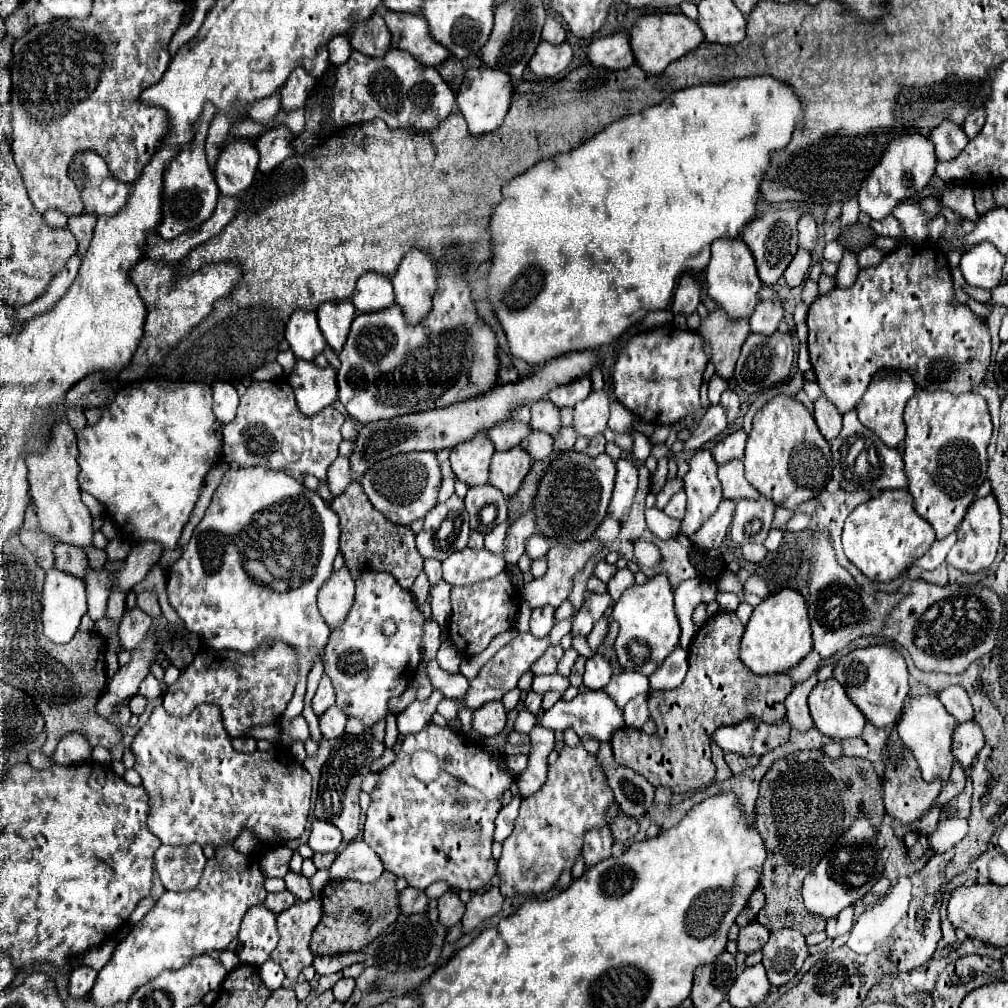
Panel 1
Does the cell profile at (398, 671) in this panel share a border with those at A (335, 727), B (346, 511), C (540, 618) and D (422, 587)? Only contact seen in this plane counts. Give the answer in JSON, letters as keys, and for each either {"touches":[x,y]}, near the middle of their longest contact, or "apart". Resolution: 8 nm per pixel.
{"A":{"touches":[342,710]},"B":{"touches":[391,575]},"C":"apart","D":{"touches":[414,598]}}

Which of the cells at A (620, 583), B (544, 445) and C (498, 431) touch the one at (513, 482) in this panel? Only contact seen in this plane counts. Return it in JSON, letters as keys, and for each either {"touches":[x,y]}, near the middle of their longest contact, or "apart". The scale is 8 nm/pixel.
{"A":"apart","B":{"touches":[526,451]},"C":{"touches":[508,449]}}

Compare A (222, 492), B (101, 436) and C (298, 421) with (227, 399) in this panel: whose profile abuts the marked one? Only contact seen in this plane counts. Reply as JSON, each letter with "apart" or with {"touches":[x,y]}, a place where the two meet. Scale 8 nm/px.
{"A":"apart","B":{"touches":[211,407]},"C":{"touches":[235,413]}}

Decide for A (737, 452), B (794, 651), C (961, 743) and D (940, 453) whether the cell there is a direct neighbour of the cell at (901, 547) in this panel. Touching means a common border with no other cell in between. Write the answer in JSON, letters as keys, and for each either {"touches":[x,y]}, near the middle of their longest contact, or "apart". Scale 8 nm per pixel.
{"A":"apart","B":"apart","C":"apart","D":{"touches":[920,515]}}

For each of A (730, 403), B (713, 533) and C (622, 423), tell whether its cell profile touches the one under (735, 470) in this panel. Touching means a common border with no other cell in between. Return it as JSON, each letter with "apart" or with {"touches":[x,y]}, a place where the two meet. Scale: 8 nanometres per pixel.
{"A":"apart","B":{"touches":[730,499]},"C":"apart"}

